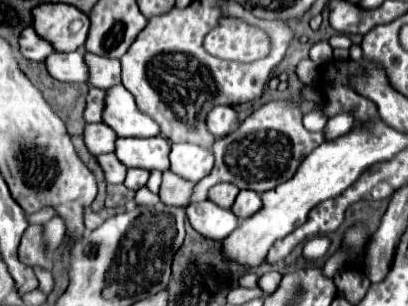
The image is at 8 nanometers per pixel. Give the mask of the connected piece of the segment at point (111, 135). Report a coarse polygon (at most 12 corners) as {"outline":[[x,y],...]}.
{"outline":[[105,123],[85,129],[93,155],[115,151],[115,131]]}

